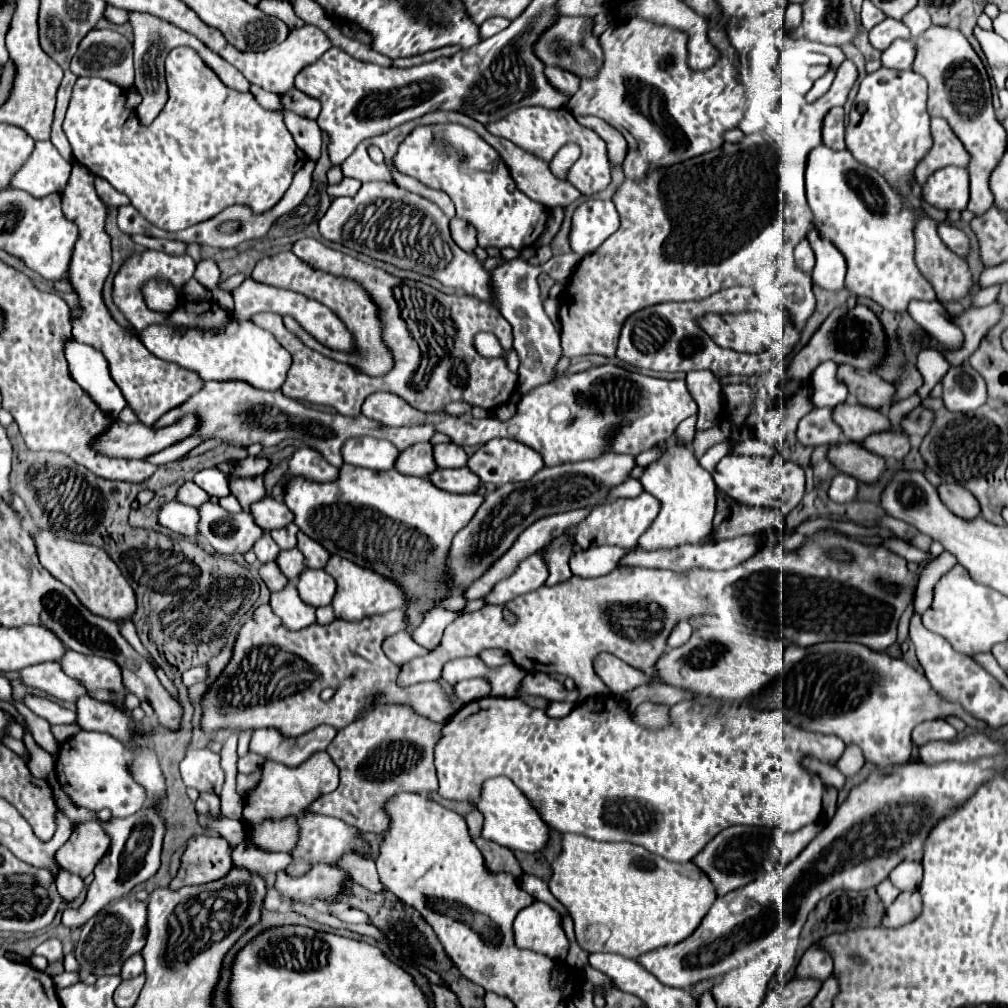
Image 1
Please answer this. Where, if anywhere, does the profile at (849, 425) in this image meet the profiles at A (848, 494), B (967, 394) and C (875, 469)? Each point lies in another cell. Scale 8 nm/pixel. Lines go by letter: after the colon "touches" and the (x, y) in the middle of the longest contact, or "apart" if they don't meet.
A: apart
B: apart
C: touches (853, 442)

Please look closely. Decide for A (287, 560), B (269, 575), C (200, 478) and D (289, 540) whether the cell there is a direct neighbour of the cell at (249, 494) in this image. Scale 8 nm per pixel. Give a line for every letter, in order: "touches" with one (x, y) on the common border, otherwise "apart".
A: apart
B: apart
C: touches (228, 486)
D: apart

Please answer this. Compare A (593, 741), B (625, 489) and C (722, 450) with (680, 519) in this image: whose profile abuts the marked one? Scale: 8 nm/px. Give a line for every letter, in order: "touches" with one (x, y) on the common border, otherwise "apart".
A: apart
B: touches (641, 484)
C: touches (703, 467)

